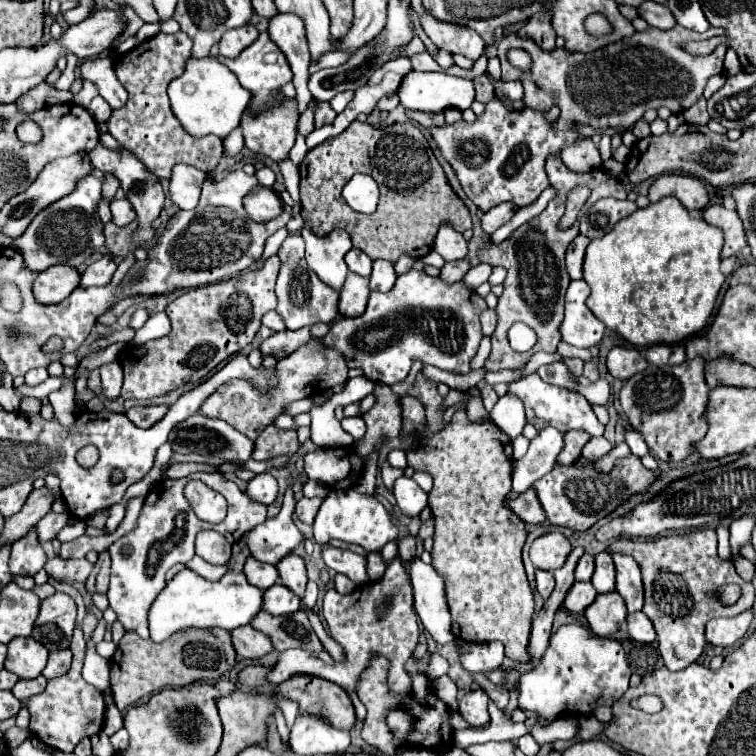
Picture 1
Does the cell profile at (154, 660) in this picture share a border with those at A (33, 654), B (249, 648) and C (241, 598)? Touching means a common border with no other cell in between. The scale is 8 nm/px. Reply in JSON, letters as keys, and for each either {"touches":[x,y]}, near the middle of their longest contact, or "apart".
{"A":"apart","B":{"touches":[233,645]},"C":{"touches":[187,629]}}

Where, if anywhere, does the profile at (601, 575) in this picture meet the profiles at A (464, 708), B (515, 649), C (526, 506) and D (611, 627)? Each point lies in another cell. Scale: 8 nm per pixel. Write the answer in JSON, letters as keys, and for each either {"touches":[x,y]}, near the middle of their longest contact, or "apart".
{"A":"apart","B":"apart","C":"apart","D":{"touches":[606,592]}}

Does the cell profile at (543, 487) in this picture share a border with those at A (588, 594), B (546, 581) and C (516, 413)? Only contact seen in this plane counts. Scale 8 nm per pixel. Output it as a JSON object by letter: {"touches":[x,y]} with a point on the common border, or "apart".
{"A":"apart","B":"apart","C":"apart"}

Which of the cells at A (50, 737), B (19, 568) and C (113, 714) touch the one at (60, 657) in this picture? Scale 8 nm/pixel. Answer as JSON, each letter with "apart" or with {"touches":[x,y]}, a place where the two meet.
{"A":{"touches":[69,667]},"B":"apart","C":"apart"}

